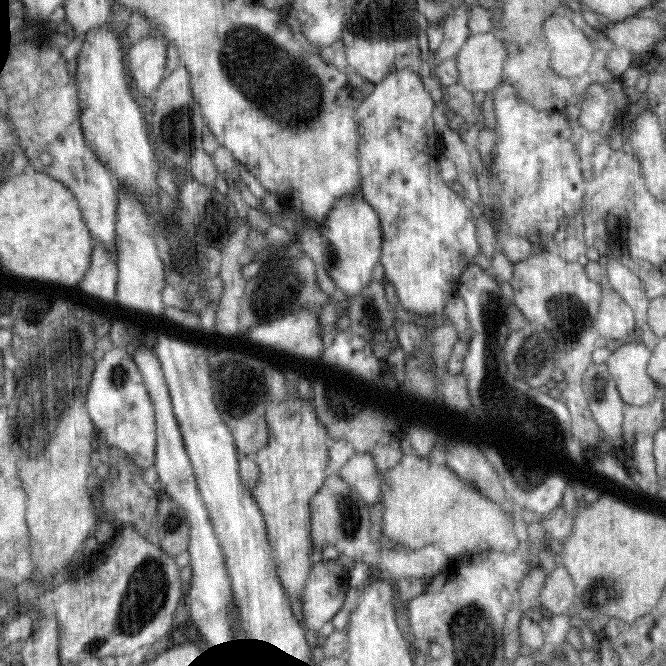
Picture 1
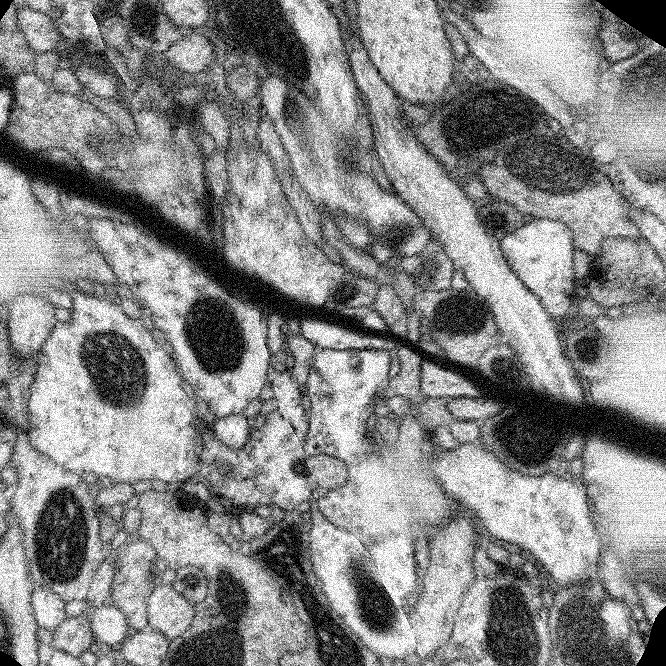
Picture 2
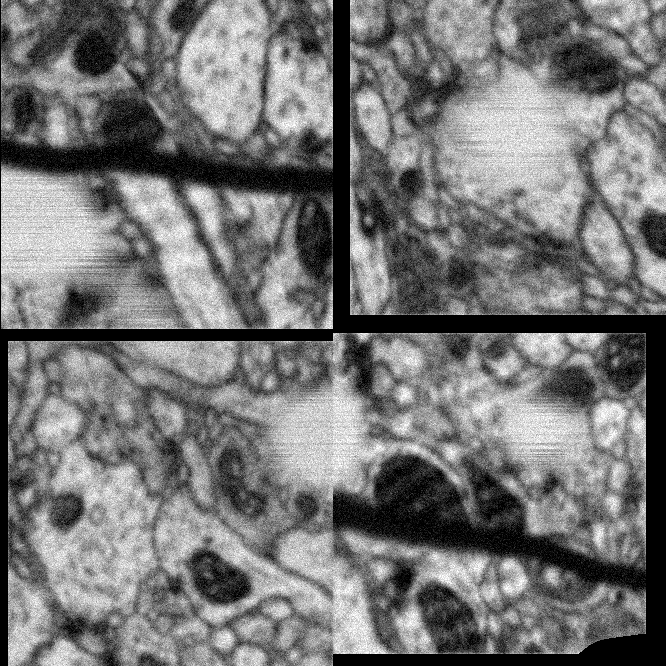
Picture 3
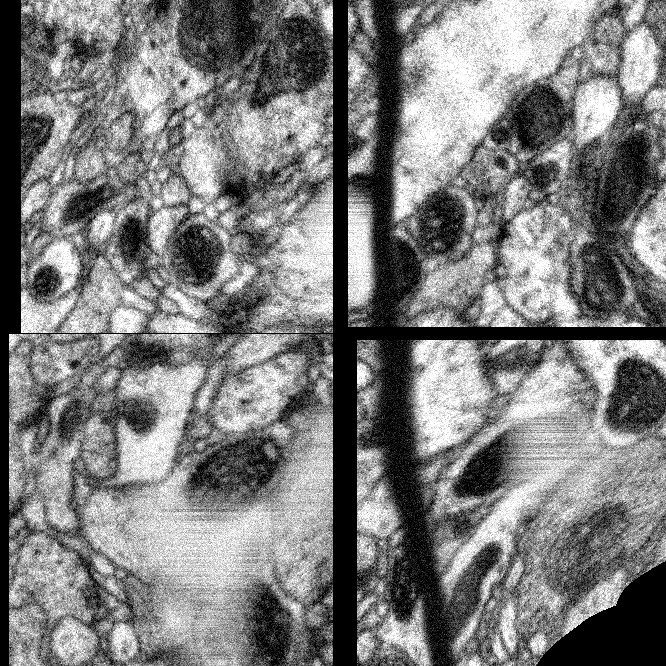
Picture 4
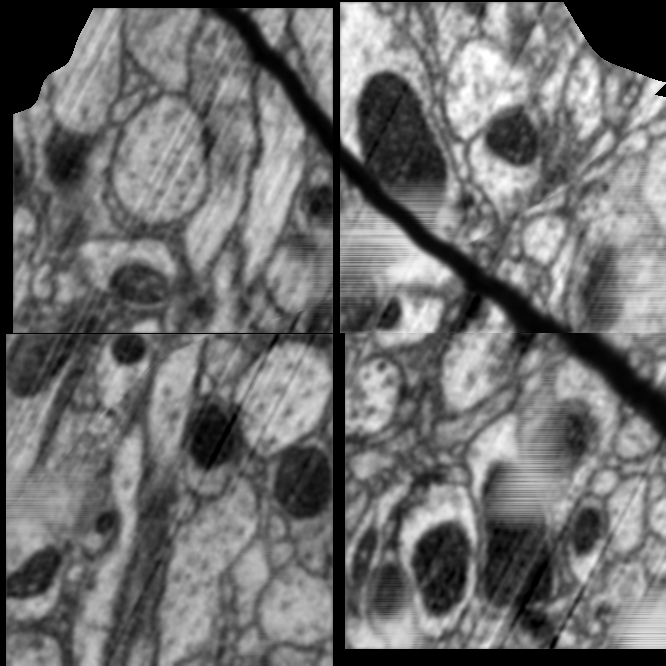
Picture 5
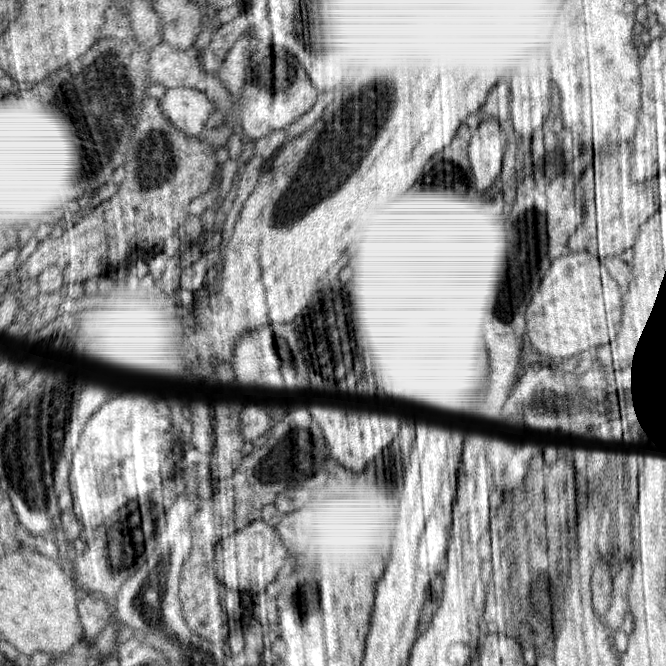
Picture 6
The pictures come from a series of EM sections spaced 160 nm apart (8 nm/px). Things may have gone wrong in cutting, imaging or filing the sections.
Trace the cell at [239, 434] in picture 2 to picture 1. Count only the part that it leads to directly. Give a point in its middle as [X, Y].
[535, 428]

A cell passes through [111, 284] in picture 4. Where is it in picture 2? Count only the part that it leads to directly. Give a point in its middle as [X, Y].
[170, 612]

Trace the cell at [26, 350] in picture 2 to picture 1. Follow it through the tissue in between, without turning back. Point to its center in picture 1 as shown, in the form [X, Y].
[480, 62]

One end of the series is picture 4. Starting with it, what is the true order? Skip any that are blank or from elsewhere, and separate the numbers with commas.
4, 6, 5, 1, 3, 2

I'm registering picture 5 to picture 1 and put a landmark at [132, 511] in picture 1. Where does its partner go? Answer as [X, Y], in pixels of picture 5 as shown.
[58, 486]

